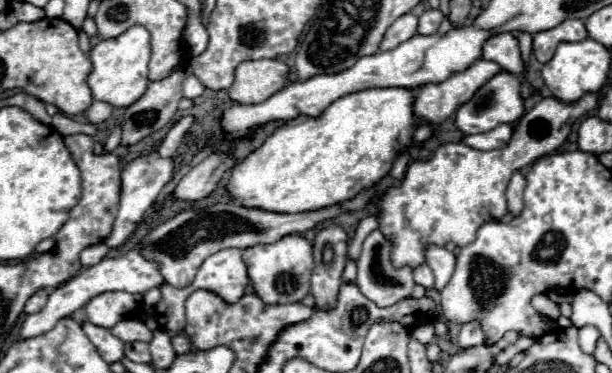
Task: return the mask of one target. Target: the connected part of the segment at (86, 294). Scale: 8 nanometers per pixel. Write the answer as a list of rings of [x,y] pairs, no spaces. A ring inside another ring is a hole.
[[[134,248],[128,254],[118,256],[118,258],[102,258],[98,264],[94,264],[90,268],[84,268],[74,278],[70,278],[62,286],[54,288],[54,292],[48,296],[46,306],[40,312],[30,314],[30,316],[24,318],[20,338],[34,338],[34,336],[40,336],[40,334],[52,330],[58,320],[62,320],[62,318],[70,316],[72,312],[80,310],[88,300],[92,300],[94,296],[98,296],[102,292],[124,290],[124,292],[134,292],[134,294],[146,294],[150,288],[156,288],[160,284],[164,284],[164,278],[160,276],[158,266],[154,266],[154,262],[148,262],[146,258],[142,258],[138,248]]]

